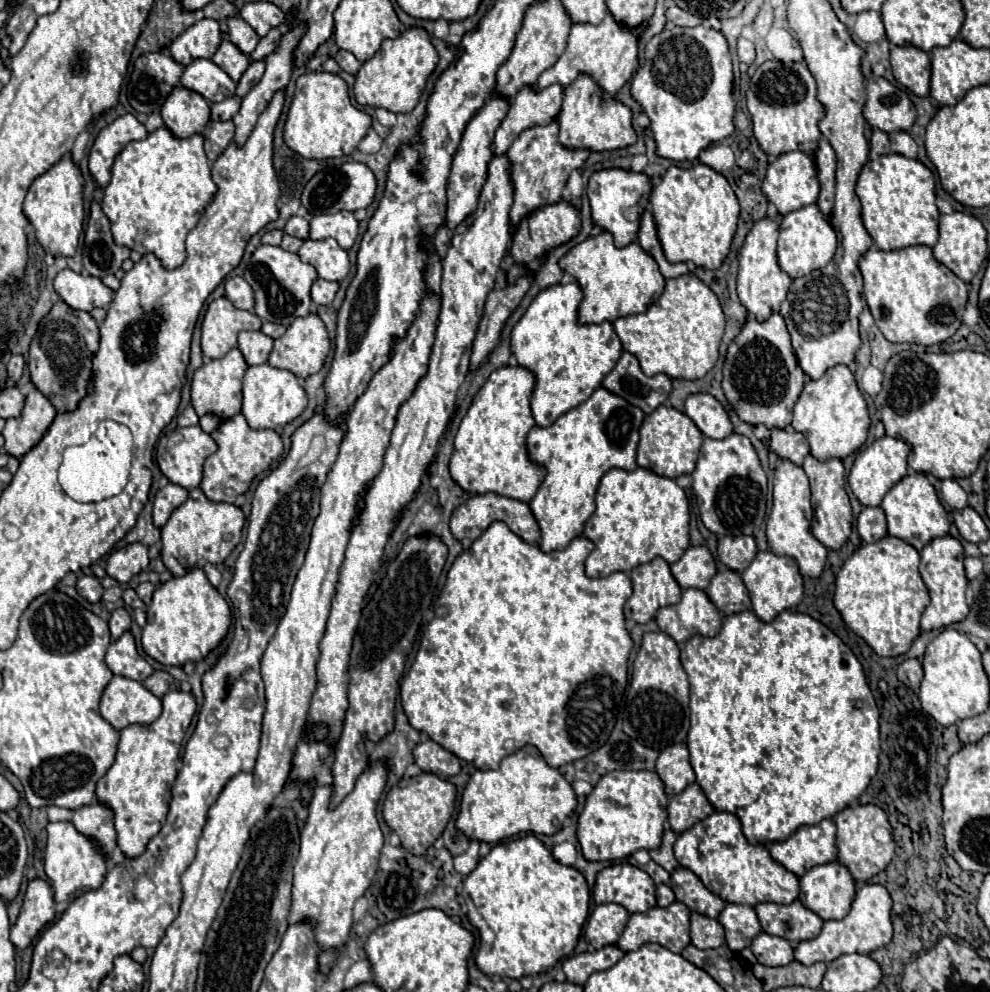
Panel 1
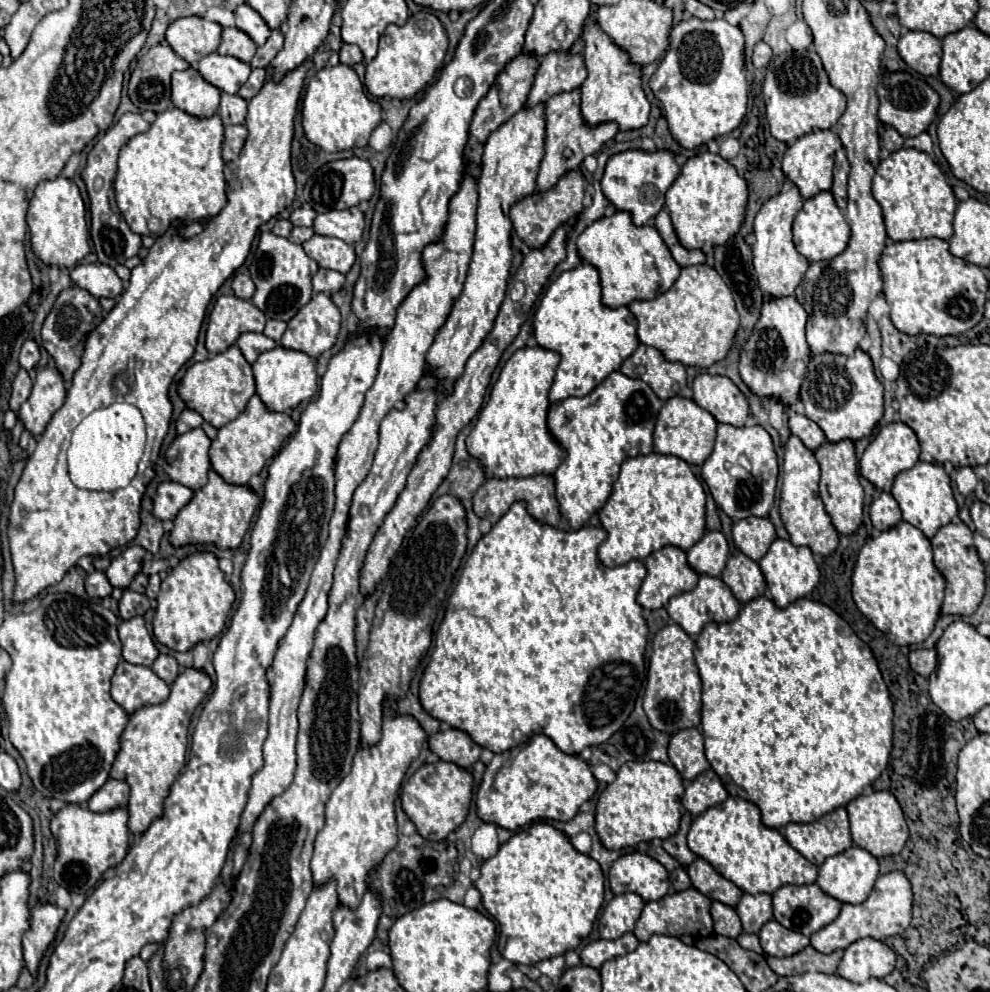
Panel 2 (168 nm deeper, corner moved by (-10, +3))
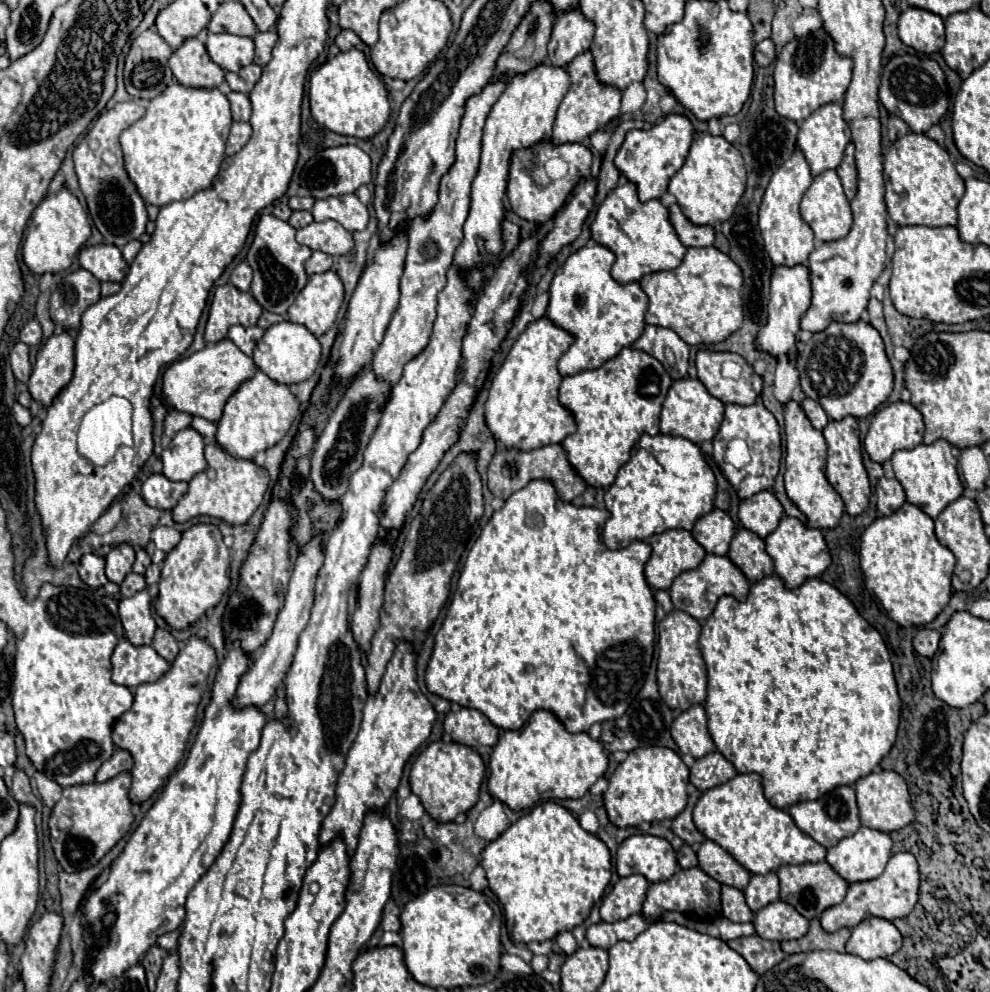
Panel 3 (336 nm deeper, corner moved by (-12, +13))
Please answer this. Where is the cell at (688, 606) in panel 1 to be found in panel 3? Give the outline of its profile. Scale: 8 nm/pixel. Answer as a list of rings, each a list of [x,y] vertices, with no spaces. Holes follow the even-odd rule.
[[[708,553],[704,557],[704,561],[696,567],[696,569],[690,569],[690,571],[684,571],[680,573],[672,587],[670,587],[670,597],[672,597],[672,603],[676,609],[680,611],[686,611],[690,613],[694,619],[698,621],[704,621],[710,617],[710,613],[714,611],[716,607],[716,601],[722,597],[722,595],[734,595],[736,599],[744,599],[748,595],[748,589],[750,589],[750,583],[748,579],[744,577],[744,573],[730,561],[730,557],[722,557],[722,555],[712,555]]]

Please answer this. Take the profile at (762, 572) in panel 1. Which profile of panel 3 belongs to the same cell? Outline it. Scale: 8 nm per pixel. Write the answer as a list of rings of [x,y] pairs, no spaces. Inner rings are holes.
[[[782,517],[776,531],[772,531],[766,537],[766,551],[774,561],[776,575],[784,579],[788,589],[800,587],[806,579],[820,577],[826,571],[826,567],[830,565],[830,561],[832,561],[822,531],[814,529],[814,527],[806,527],[796,517]]]

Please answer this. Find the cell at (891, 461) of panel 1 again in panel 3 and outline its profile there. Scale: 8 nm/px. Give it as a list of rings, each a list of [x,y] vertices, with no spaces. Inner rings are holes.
[[[904,401],[884,405],[872,419],[864,439],[864,449],[872,461],[884,463],[898,449],[912,449],[922,443],[922,413]]]

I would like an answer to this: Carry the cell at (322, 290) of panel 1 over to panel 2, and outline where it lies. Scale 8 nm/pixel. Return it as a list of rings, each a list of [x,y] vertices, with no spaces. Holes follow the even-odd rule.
[[[318,269],[318,273],[312,277],[312,285],[314,285],[314,293],[328,293],[334,295],[340,291],[340,287],[344,285],[346,277],[338,271],[330,271],[330,269]]]

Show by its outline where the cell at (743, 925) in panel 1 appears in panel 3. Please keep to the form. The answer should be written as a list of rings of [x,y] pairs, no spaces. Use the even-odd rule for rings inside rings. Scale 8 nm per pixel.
[[[774,871],[766,875],[752,875],[748,887],[744,889],[744,895],[746,895],[748,907],[756,913],[758,909],[766,907],[768,903],[780,897],[778,895],[778,875]]]

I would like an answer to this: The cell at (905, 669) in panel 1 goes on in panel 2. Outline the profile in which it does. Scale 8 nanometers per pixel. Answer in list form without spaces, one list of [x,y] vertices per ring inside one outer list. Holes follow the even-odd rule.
[[[918,649],[910,653],[910,669],[922,677],[930,677],[936,669],[936,651],[934,649]]]

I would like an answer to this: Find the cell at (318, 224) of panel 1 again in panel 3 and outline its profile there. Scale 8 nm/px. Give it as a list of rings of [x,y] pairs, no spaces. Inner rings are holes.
[[[354,193],[318,199],[312,207],[312,215],[314,215],[314,221],[334,219],[350,233],[362,231],[368,223],[368,209],[366,205],[360,203],[360,199]]]

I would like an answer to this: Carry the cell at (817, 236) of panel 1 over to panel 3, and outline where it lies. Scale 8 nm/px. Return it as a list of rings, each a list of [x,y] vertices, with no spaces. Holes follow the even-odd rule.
[[[828,169],[828,171],[814,177],[810,189],[802,197],[800,213],[802,213],[804,221],[812,227],[816,239],[820,239],[820,241],[842,239],[850,231],[850,227],[852,227],[850,201],[844,195],[844,189],[842,189],[842,183],[840,183],[840,177],[838,177],[836,169]]]

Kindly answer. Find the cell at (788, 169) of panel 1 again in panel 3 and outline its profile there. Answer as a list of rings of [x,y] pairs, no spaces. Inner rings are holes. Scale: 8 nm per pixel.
[[[826,103],[820,109],[816,109],[806,121],[800,123],[798,131],[798,147],[804,151],[806,161],[812,169],[812,175],[820,175],[826,169],[836,169],[844,157],[844,149],[850,143],[850,127],[842,117],[842,105],[840,103]]]

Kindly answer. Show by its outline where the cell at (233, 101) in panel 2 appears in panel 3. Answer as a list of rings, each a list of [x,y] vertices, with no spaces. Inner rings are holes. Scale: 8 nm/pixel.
[[[230,91],[228,93],[228,101],[232,105],[232,115],[234,115],[234,121],[248,121],[250,119],[250,99],[248,95],[244,93],[234,93]]]

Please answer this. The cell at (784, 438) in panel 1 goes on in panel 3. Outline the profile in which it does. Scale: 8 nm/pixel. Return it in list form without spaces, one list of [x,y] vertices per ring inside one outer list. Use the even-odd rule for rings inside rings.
[[[804,399],[802,407],[804,407],[804,413],[808,415],[810,423],[812,423],[816,429],[824,429],[824,427],[826,427],[828,415],[826,415],[826,411],[822,409],[822,405],[820,405],[818,401],[814,401],[814,399]]]

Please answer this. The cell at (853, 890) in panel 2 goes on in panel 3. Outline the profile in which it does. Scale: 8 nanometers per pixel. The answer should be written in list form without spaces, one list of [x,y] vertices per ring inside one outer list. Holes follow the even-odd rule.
[[[860,827],[852,837],[828,849],[826,861],[850,883],[882,875],[890,859],[892,839],[884,831]]]

